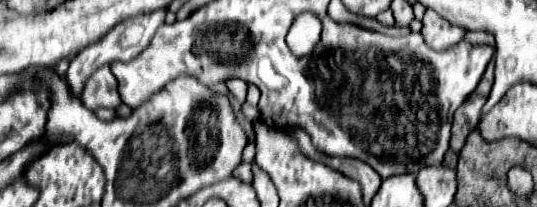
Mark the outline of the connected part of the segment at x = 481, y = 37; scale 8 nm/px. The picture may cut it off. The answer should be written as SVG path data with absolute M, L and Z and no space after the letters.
M467 32L463 40L469 42L469 44L489 44L489 46L493 46L493 36L487 34L487 32Z

